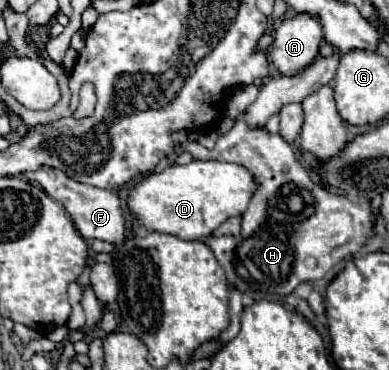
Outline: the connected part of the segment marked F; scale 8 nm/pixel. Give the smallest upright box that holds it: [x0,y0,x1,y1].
[22,168,124,244]

